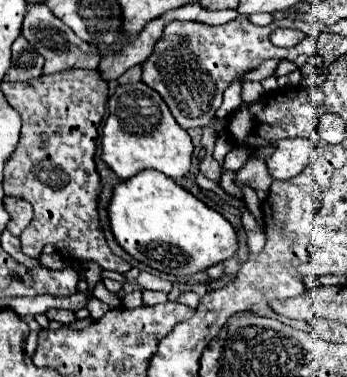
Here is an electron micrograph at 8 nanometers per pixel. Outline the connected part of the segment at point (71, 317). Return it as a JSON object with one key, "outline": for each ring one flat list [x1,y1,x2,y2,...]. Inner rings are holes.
{"outline":[[50,309,50,311,46,311,46,317,48,317,50,321,60,323,60,325,70,325,70,323,78,321,78,319,76,319,76,313,70,311,70,309]]}

